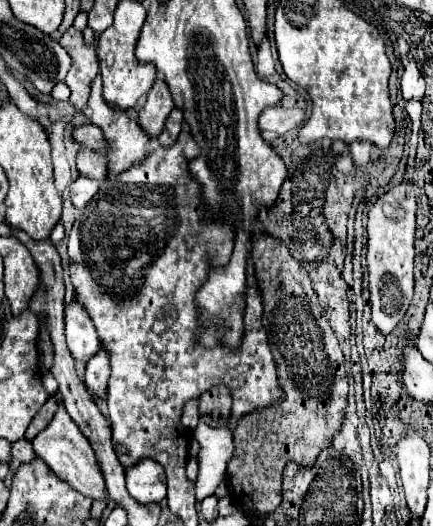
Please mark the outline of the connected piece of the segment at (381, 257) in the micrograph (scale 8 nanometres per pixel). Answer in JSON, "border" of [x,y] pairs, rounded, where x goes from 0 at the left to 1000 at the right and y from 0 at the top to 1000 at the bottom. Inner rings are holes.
{"border":[[[919,352],[887,367],[850,401],[850,511],[859,610],[882,637],[896,637],[938,599],[956,549],[956,443],[961,375],[952,352]]]}

